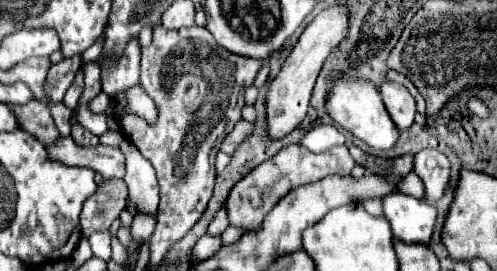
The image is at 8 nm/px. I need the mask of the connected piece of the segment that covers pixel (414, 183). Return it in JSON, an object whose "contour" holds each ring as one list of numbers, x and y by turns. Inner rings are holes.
{"contour":[[410,172,408,176,404,176,402,180,396,182,396,190,402,192,402,194,410,194,414,198,424,198,424,190,422,190,422,180]]}

